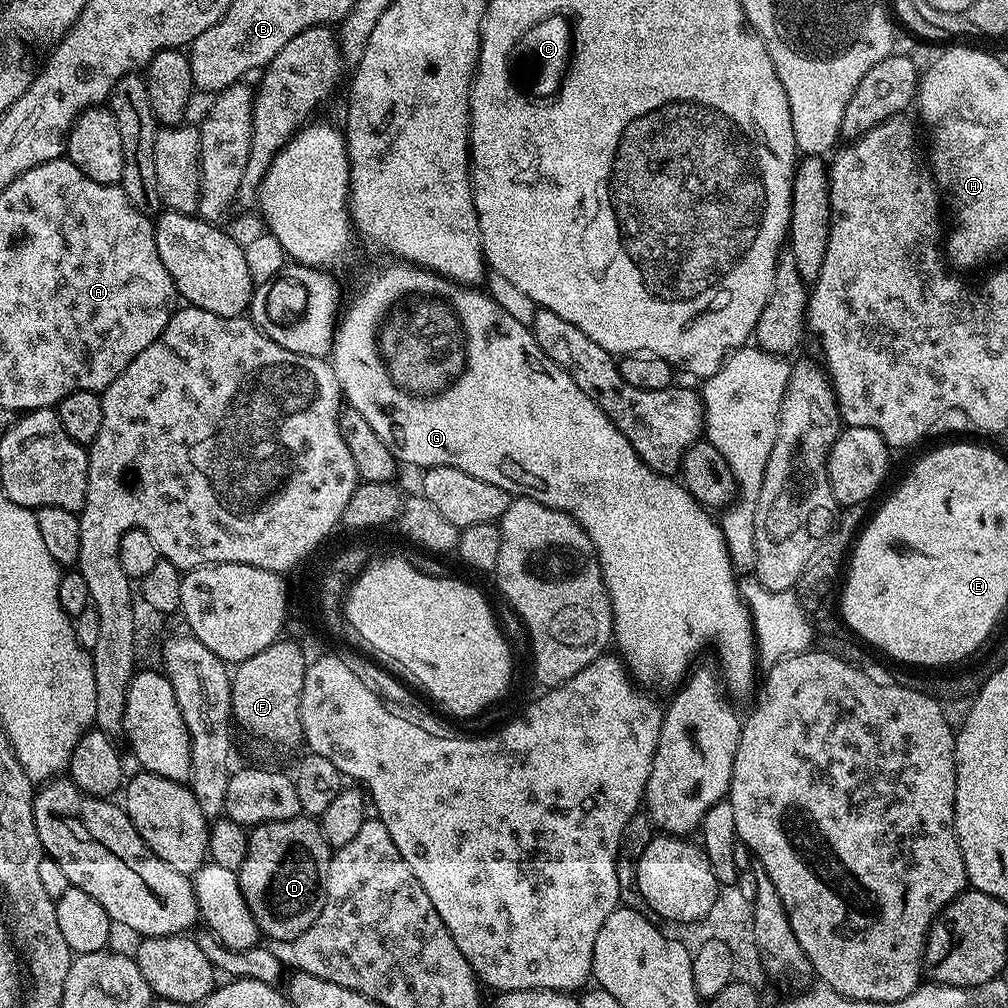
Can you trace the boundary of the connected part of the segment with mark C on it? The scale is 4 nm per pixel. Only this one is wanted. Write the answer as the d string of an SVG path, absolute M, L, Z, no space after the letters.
M554 15L542 18L518 42L518 60L524 63L524 70L519 72L519 89L532 101L553 101L562 86L568 85L568 76L575 68L576 51L579 51L580 33L574 18L568 15Z

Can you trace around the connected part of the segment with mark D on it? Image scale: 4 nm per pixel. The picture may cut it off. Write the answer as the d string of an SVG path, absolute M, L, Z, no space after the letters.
M295 816L289 820L257 824L248 832L248 849L246 858L239 870L242 898L246 898L246 906L250 906L250 914L254 914L254 922L260 927L261 937L272 940L291 942L298 939L322 914L324 909L324 887L326 874L330 870L333 849L324 841L324 831L313 817Z

